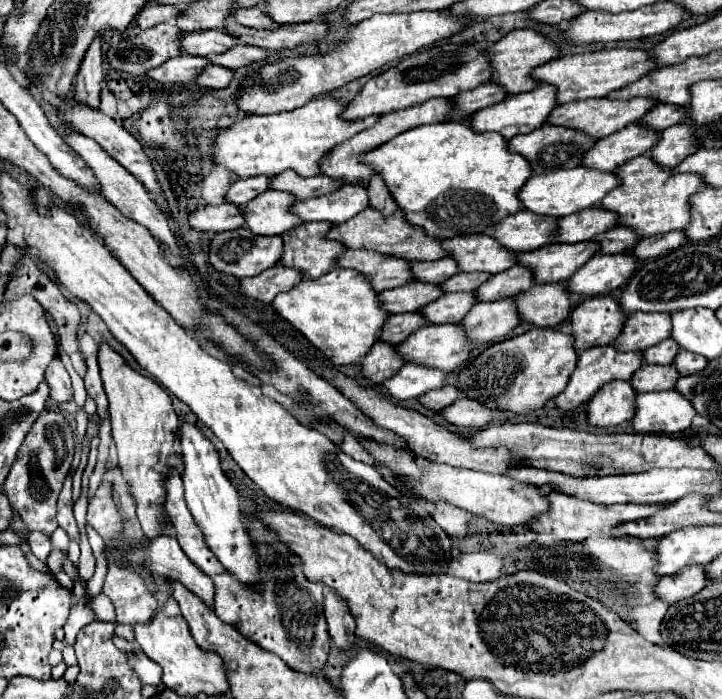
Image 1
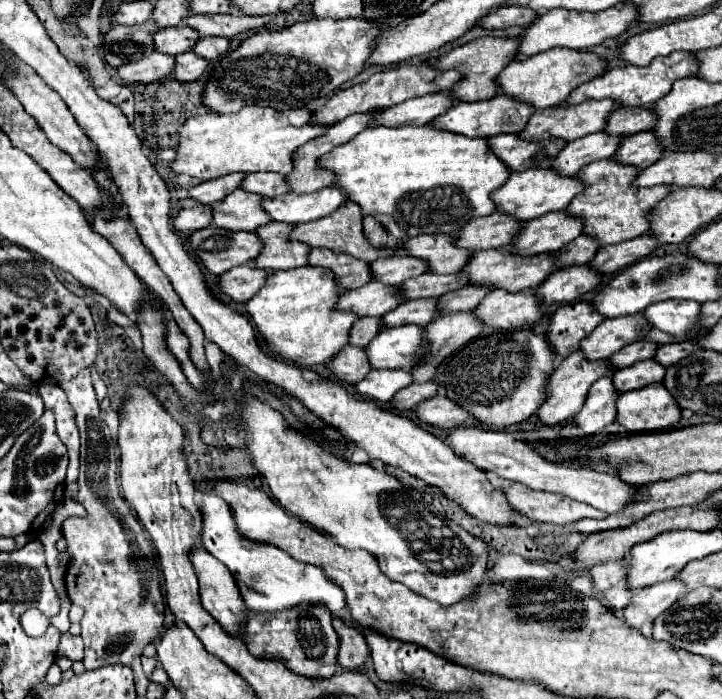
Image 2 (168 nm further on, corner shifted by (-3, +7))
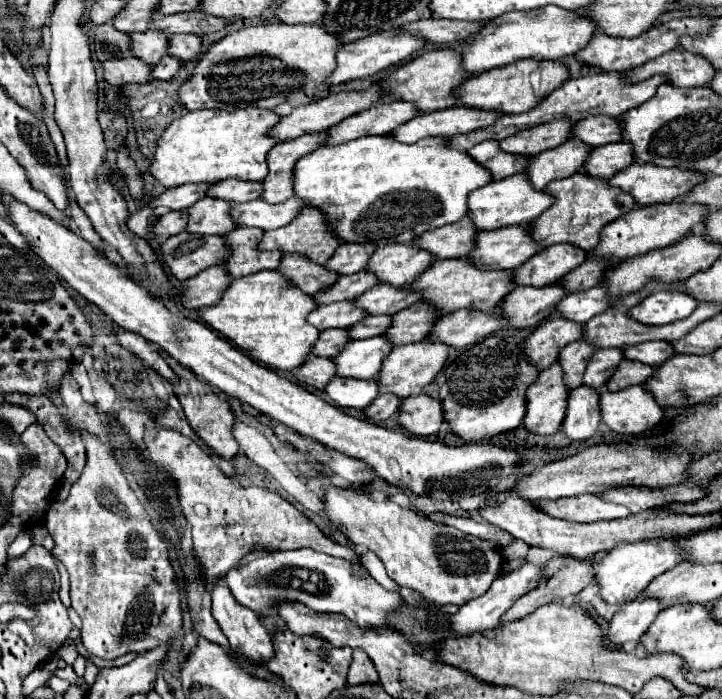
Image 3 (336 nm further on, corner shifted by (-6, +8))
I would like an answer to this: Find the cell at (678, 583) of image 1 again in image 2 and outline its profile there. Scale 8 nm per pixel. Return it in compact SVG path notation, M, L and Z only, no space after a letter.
M679 577L655 583L651 587L643 587L633 595L631 603L623 609L623 617L631 627L639 629L645 621L657 619L685 593L687 593L687 585Z

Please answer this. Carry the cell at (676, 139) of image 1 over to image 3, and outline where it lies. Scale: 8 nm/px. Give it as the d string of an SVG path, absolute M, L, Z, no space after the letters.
M616 142L616 144L604 144L588 158L584 160L584 166L580 168L582 174L594 176L594 178L612 178L618 170L632 164L632 150L628 150L628 142Z

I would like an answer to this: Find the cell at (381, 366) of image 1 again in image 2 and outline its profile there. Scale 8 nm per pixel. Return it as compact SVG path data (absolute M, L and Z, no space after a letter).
M355 345L345 347L345 351L341 351L341 355L337 355L337 359L333 359L333 363L327 365L337 375L337 379L347 383L359 383L373 369L367 351Z

